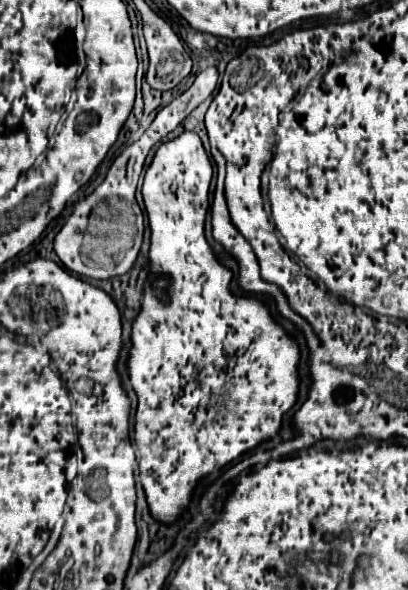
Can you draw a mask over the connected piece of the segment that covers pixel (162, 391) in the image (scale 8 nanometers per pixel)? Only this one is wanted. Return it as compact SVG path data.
M184 132L174 140L164 142L156 154L152 164L146 170L144 176L144 186L142 186L142 196L144 196L144 206L146 206L146 214L148 214L148 222L150 222L150 230L152 230L152 244L150 244L150 268L152 268L152 276L156 274L168 274L172 280L172 286L168 290L168 298L166 302L154 298L150 286L146 286L146 294L142 298L142 310L138 314L138 318L132 324L132 350L130 350L130 360L128 360L129 378L134 386L137 396L137 409L134 416L134 434L133 440L136 443L137 450L140 450L140 480L146 492L146 500L150 506L150 512L154 514L154 518L162 520L162 522L174 522L182 510L186 510L188 502L190 502L190 494L196 486L196 482L202 476L216 476L226 464L230 464L232 460L236 460L242 452L252 450L256 444L260 444L262 440L274 436L282 424L282 414L286 414L294 402L296 402L296 394L298 394L298 374L296 374L296 366L298 366L298 346L296 342L284 334L284 330L280 330L280 326L274 324L274 320L270 318L268 310L264 304L260 304L254 298L236 298L230 292L230 280L232 280L232 272L228 268L224 268L212 254L206 238L204 238L204 218L206 218L206 210L208 210L208 188L210 188L210 180L212 180L212 164L206 156L206 150L198 138L198 134L194 132Z

